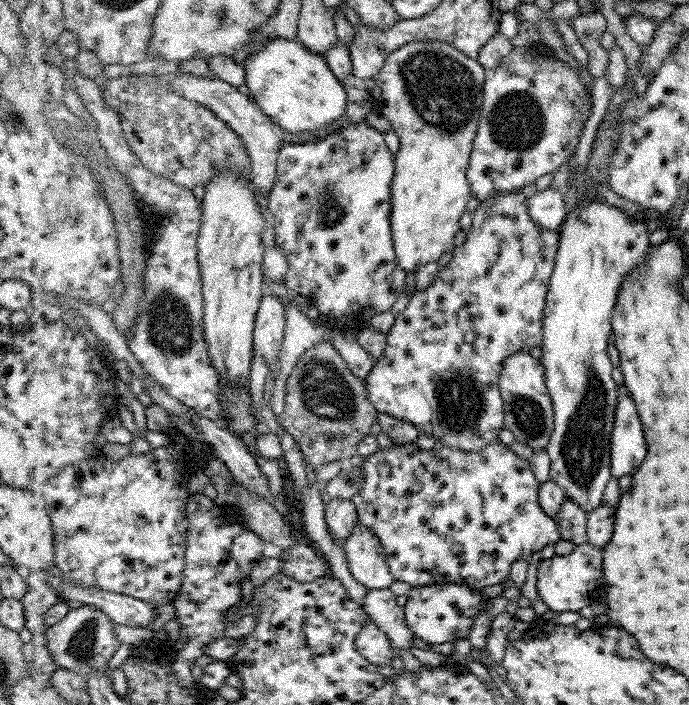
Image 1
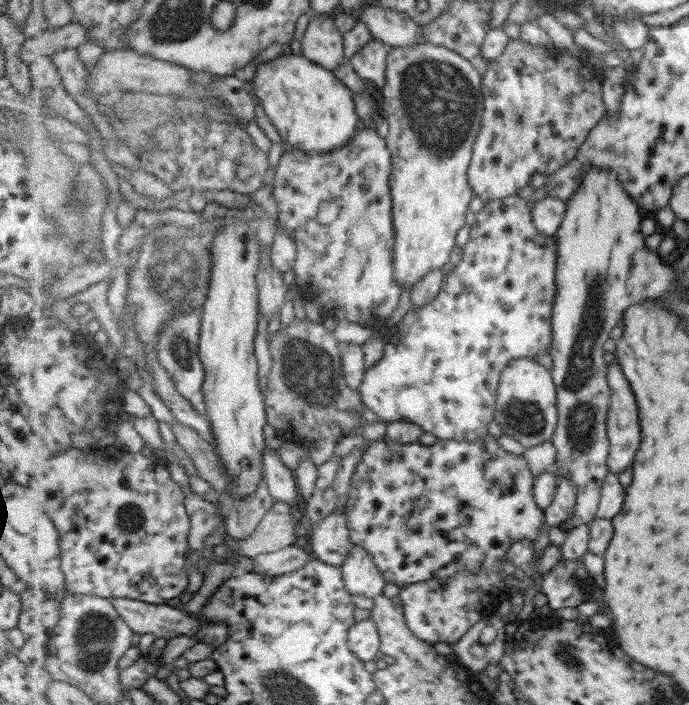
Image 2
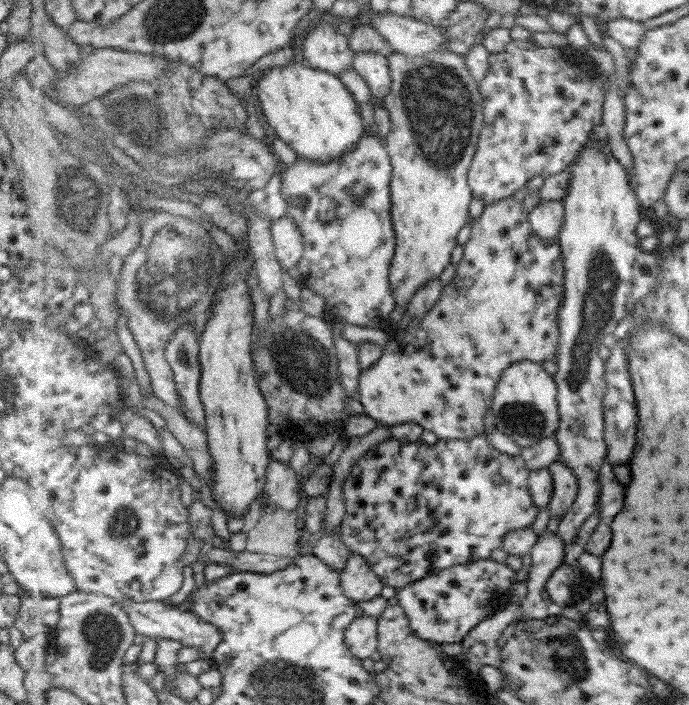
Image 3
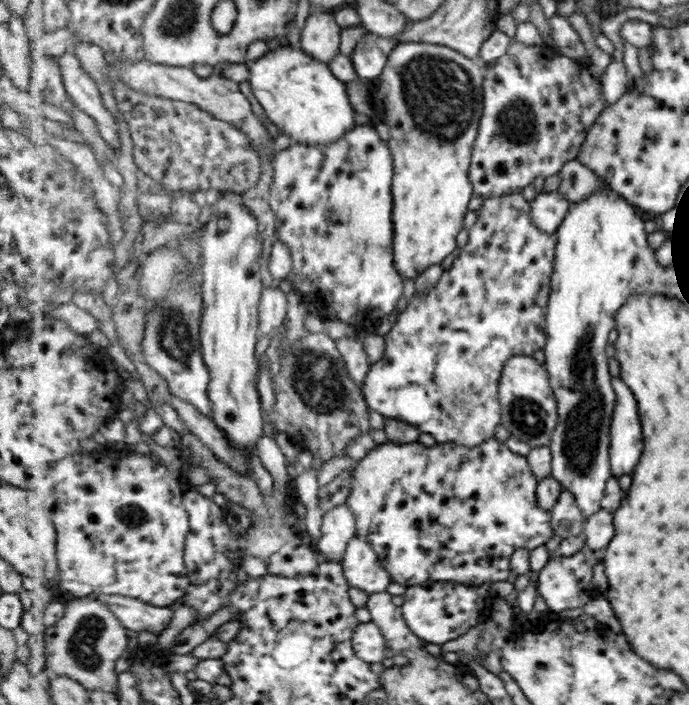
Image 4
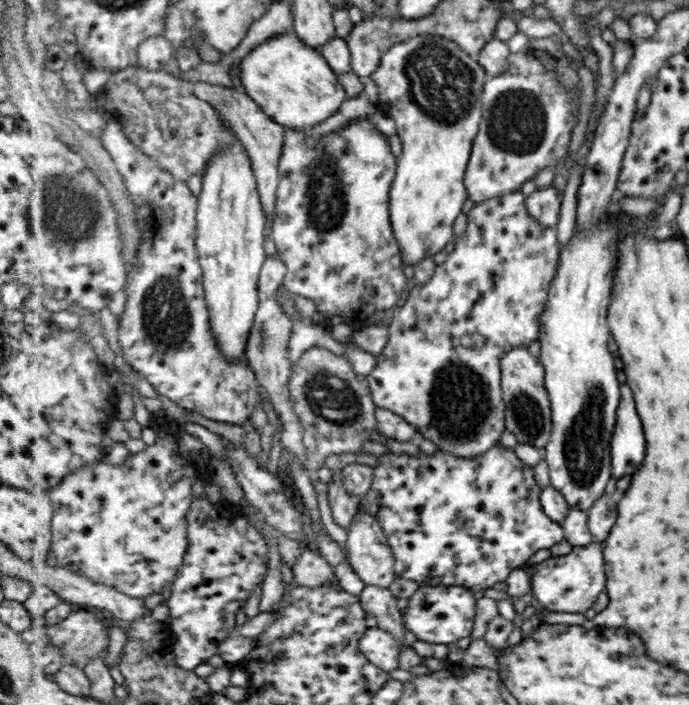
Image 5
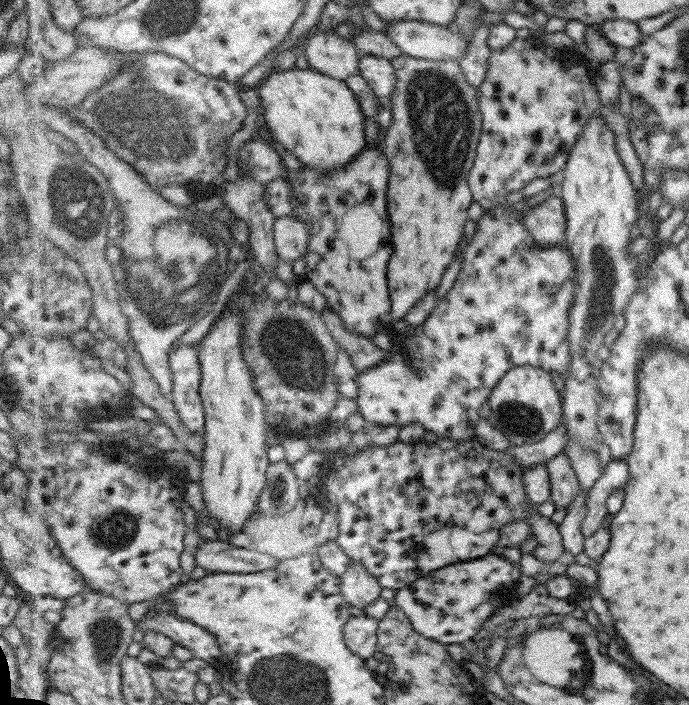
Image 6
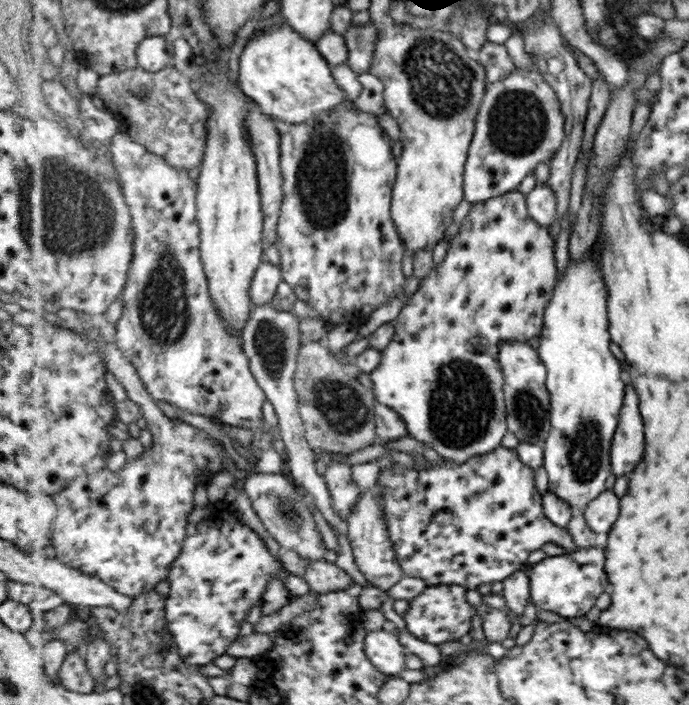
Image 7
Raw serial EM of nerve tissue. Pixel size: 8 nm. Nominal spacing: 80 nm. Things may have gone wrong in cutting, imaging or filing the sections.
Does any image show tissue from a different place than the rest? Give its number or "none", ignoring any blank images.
none

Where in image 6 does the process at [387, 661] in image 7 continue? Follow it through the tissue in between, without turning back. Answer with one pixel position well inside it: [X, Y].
[362, 632]

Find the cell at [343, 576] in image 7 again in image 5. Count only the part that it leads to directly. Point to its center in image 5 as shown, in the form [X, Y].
[312, 571]

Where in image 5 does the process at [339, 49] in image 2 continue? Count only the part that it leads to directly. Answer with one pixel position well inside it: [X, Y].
[315, 22]

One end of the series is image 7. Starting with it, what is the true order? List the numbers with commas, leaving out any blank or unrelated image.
7, 5, 1, 4, 2, 3, 6

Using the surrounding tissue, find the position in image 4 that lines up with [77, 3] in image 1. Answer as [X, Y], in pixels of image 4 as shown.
[77, 3]

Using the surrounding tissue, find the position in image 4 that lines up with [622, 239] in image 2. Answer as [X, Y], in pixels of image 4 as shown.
[622, 239]

